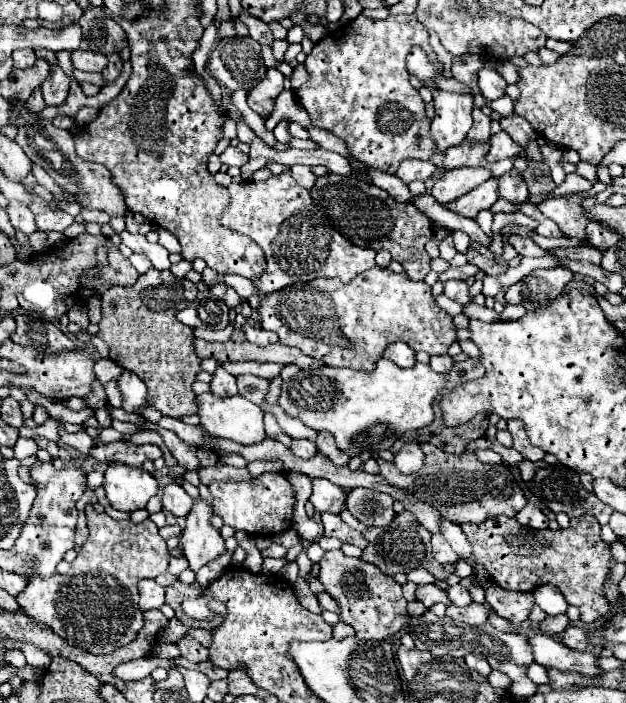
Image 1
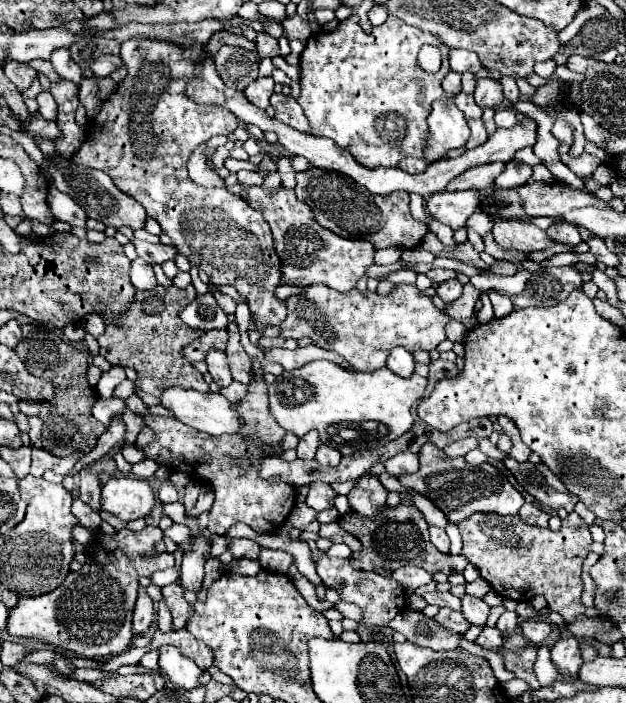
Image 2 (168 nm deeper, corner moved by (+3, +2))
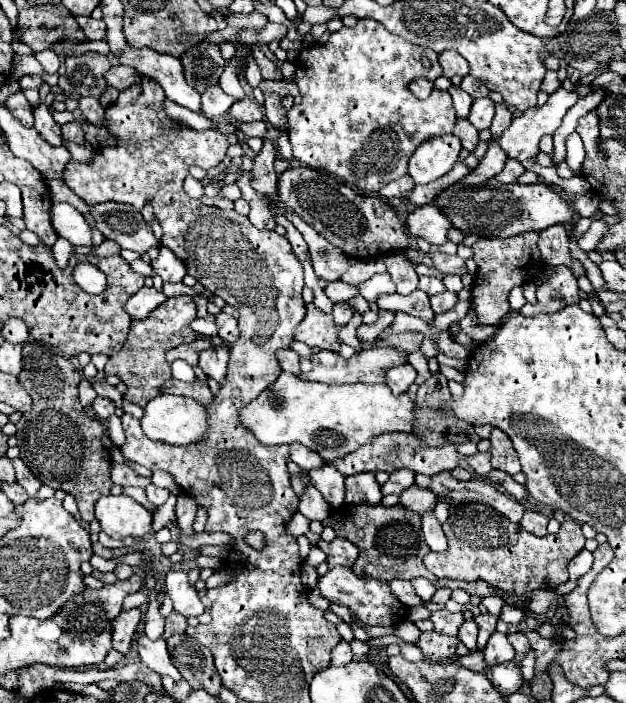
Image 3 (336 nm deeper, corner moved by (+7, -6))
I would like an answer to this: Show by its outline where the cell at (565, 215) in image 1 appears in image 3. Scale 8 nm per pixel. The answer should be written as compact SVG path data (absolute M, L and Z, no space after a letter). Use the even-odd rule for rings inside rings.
M549 226L549 228L541 230L539 250L541 250L541 256L543 256L545 264L549 264L549 266L565 264L572 270L577 279L580 276L586 275L583 265L569 256L565 226Z

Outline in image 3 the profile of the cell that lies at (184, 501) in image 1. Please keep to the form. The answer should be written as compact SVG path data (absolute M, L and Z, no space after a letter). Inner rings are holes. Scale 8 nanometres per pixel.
M149 484L149 486L145 488L145 492L147 492L147 500L149 500L151 504L155 504L155 506L161 506L161 504L169 498L169 492L167 492L165 488L157 488L157 486L153 486L153 484Z

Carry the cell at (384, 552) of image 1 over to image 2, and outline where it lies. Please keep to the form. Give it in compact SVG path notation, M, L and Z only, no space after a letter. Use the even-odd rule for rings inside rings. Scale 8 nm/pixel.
M399 504L395 508L387 508L381 514L381 520L375 520L375 522L351 512L347 516L339 516L339 524L349 534L359 538L361 544L363 544L361 552L353 552L349 556L351 566L359 568L359 570L373 570L373 572L377 572L381 576L391 576L391 572L395 572L401 566L419 566L419 568L425 568L431 574L445 572L449 576L449 574L455 574L455 572L463 572L463 568L467 564L467 560L463 556L441 554L431 544L427 522L425 522L423 514L415 506Z

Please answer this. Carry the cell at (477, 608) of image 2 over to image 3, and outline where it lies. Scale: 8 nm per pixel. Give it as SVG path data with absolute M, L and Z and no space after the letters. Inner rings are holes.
M465 620L461 630L459 630L459 640L471 650L475 652L477 650L477 624L475 620Z

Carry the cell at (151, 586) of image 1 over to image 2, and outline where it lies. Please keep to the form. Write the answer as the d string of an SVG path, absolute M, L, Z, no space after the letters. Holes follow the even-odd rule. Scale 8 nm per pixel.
M141 586L139 588L139 598L137 598L137 604L135 604L135 612L133 612L133 632L143 634L151 626L153 618L155 618L153 600L149 598L147 590Z

